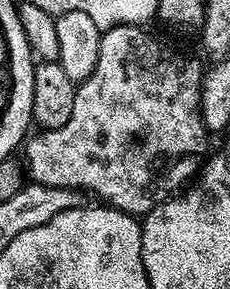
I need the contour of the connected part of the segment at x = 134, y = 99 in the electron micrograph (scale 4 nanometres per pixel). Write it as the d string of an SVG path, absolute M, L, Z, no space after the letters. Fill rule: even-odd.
M112 26L103 30L97 68L75 87L73 116L56 130L45 130L25 142L25 170L32 183L96 194L100 203L132 216L146 215L156 201L151 185L155 170L178 158L206 155L209 131L203 123L203 75L205 66L187 54L174 54L143 26Z

